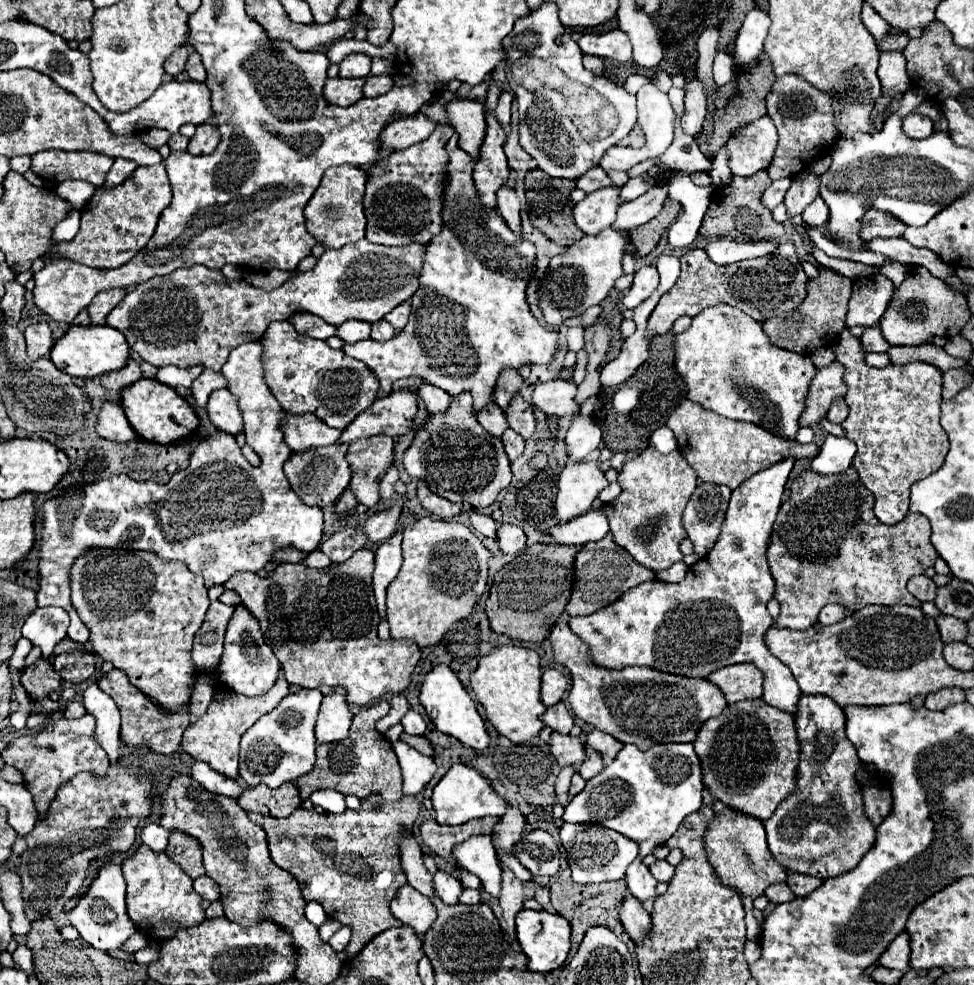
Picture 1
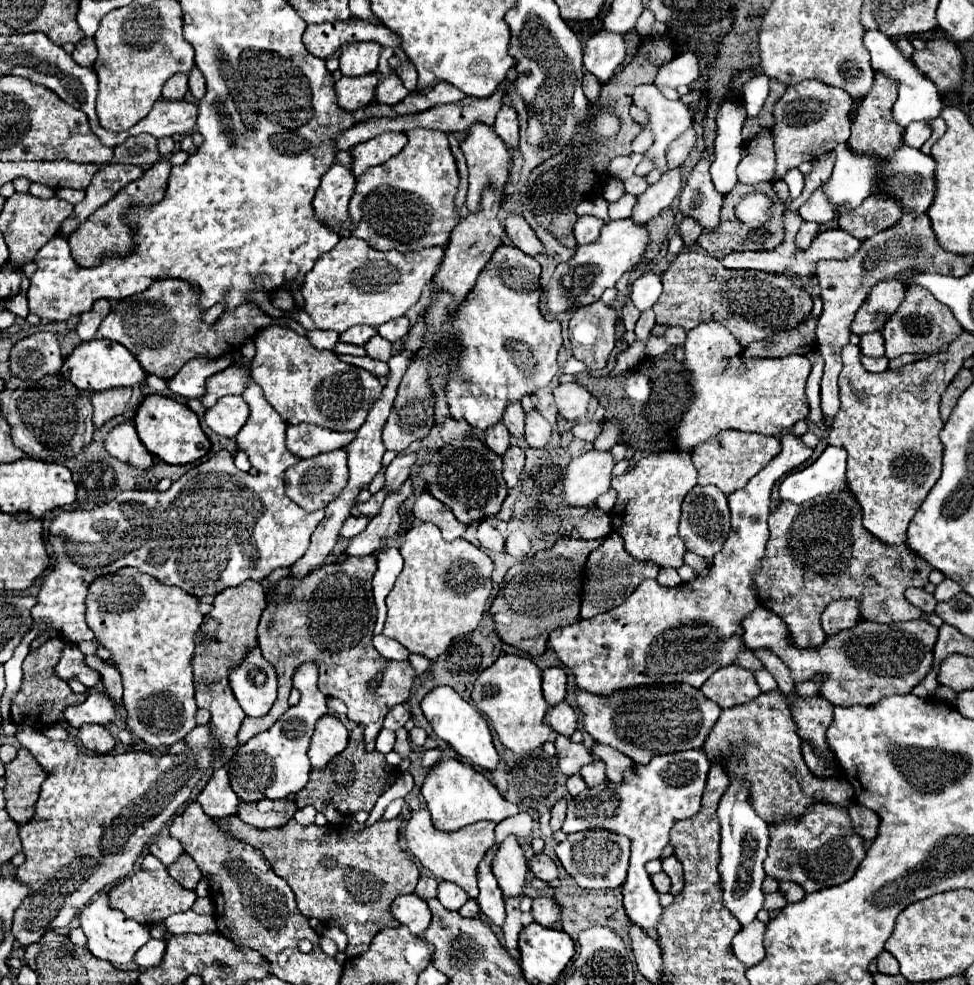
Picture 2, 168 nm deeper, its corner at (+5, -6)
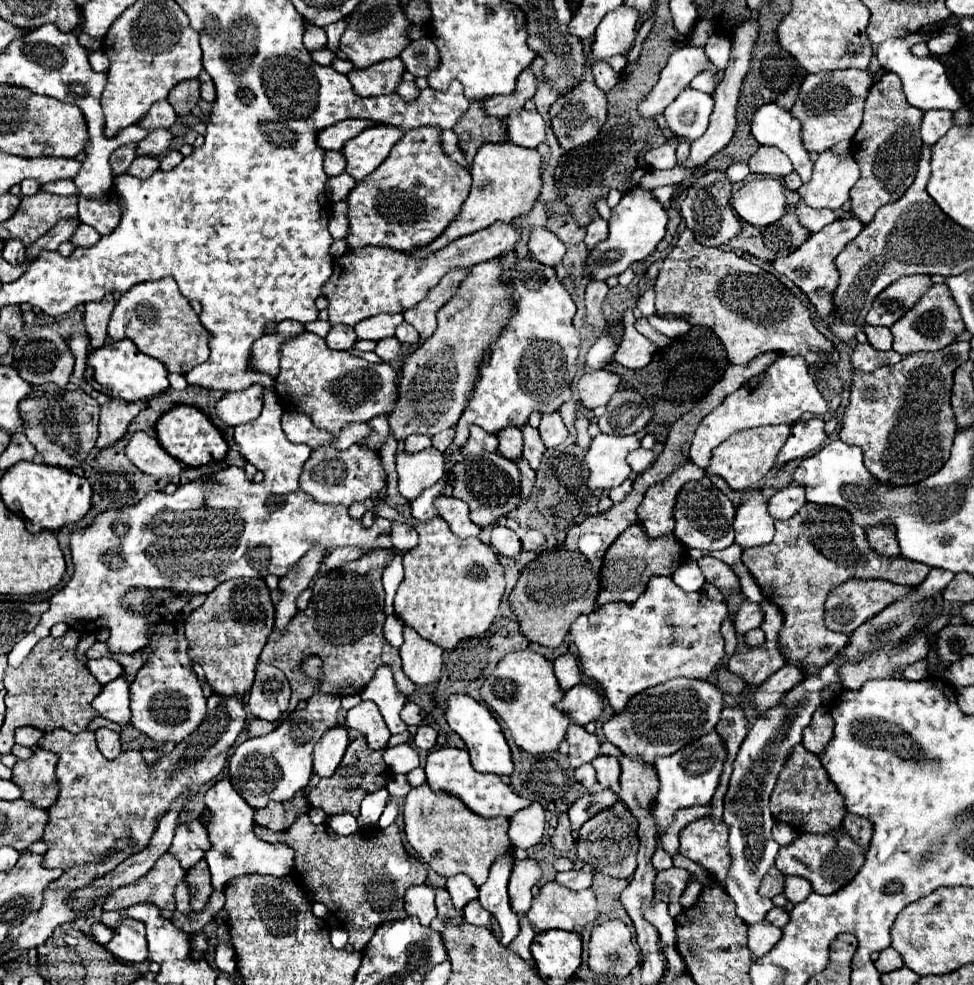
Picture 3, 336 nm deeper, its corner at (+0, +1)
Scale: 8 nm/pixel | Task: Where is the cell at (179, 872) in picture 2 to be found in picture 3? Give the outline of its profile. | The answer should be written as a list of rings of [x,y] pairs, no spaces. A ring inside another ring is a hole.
[[[201,859],[195,867],[191,867],[191,871],[187,871],[185,881],[187,881],[187,885],[189,885],[191,907],[193,907],[195,911],[201,911],[201,909],[207,905],[209,895],[213,893],[211,877],[209,877],[209,869],[207,869],[205,859]]]

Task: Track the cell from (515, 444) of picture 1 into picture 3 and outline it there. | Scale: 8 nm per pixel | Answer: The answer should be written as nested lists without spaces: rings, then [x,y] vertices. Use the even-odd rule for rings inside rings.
[[[521,457],[519,461],[517,461],[517,467],[519,467],[519,471],[521,471],[521,497],[523,497],[523,501],[529,497],[529,493],[531,493],[531,489],[533,489],[533,483],[535,483],[535,471],[529,467],[529,463]]]

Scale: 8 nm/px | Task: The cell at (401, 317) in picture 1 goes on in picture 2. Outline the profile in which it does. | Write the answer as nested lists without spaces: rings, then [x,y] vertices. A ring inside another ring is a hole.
[[[400,316],[398,320],[390,320],[390,322],[382,324],[378,328],[378,334],[382,338],[386,338],[388,342],[396,344],[396,342],[400,342],[406,336],[406,330],[410,330],[410,320],[406,316]]]

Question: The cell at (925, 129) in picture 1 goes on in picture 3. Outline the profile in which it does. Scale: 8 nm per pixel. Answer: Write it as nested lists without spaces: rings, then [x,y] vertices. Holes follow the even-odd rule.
[[[927,111],[921,121],[921,139],[925,145],[937,143],[953,127],[953,113],[951,111]]]

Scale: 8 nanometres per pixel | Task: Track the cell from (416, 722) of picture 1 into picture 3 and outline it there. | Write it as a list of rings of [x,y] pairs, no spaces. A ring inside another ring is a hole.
[[[419,725],[415,729],[415,735],[413,735],[413,743],[417,749],[427,749],[431,751],[435,747],[435,739],[437,739],[437,731],[429,725]]]

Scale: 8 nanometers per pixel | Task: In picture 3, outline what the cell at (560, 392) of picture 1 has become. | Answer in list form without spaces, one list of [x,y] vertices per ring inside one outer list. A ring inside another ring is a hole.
[[[605,369],[585,373],[577,383],[579,401],[585,409],[595,409],[599,405],[607,405],[613,393],[617,391],[619,377],[615,373],[609,373]]]

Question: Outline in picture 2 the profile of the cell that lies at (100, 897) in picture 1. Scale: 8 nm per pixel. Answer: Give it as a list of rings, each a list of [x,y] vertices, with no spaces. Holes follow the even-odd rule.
[[[102,892],[92,904],[88,904],[82,914],[80,914],[80,926],[88,938],[88,950],[102,960],[112,962],[114,966],[124,966],[130,964],[134,954],[138,952],[140,946],[144,946],[150,940],[148,926],[138,924],[134,920],[128,920],[122,912],[114,910],[108,906],[108,894]]]

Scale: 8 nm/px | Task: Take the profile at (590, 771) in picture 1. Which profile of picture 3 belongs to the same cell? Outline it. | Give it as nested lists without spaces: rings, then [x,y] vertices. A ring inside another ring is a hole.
[[[595,757],[593,763],[591,763],[597,771],[597,781],[601,783],[601,787],[605,789],[615,789],[617,791],[617,785],[619,785],[619,775],[621,775],[621,769],[619,769],[619,759],[617,757]]]

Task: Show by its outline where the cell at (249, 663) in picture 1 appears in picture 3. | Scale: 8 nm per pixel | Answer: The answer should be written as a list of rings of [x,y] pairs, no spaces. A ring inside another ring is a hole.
[[[257,663],[255,681],[249,691],[249,709],[255,717],[275,721],[289,705],[289,681],[277,667]]]

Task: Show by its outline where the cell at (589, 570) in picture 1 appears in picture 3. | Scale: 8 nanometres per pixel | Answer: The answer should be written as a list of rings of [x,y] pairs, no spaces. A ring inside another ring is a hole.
[[[631,525],[627,531],[623,531],[613,545],[607,549],[603,567],[601,567],[601,587],[597,595],[597,605],[613,603],[613,601],[635,601],[643,591],[647,581],[653,575],[667,575],[671,577],[675,569],[687,561],[687,553],[681,547],[681,543],[675,537],[659,537],[659,539],[647,539],[645,529],[641,525]]]

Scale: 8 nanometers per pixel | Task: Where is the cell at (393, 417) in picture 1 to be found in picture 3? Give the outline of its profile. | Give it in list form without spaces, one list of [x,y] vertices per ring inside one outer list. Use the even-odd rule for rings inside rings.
[[[499,259],[473,265],[469,271],[471,275],[463,279],[451,303],[437,313],[435,333],[407,359],[403,367],[399,399],[391,413],[391,433],[397,441],[405,441],[415,433],[431,437],[459,421],[467,407],[467,399],[471,397],[475,377],[479,375],[479,363],[513,311],[511,291],[501,285]]]

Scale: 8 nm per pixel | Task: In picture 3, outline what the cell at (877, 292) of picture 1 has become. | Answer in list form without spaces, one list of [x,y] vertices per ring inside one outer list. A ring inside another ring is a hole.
[[[909,275],[903,279],[897,279],[891,287],[883,289],[871,311],[867,313],[869,325],[885,325],[891,327],[899,317],[903,317],[915,301],[931,287],[931,277],[927,275]]]

